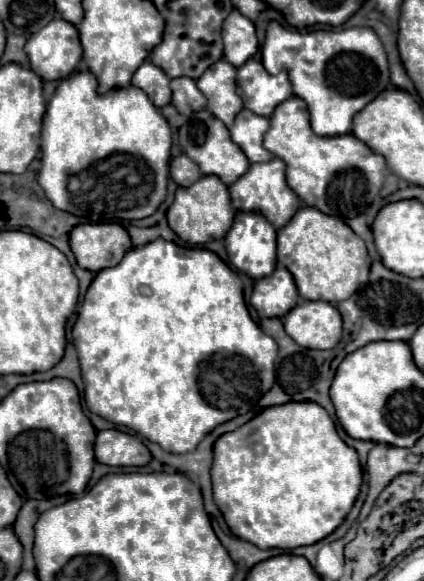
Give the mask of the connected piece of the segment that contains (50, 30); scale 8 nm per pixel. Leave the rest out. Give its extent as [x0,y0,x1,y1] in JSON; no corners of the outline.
[24,19,82,81]

